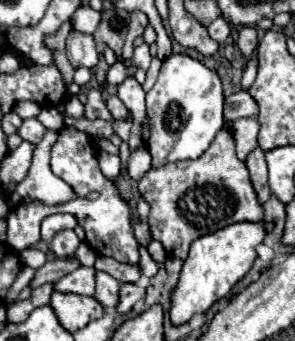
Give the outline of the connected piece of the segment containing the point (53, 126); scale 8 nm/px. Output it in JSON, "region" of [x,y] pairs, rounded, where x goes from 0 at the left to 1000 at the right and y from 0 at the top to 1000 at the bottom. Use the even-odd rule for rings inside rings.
{"region":[[[156,311],[136,323],[136,334],[122,340],[163,381],[183,381],[183,387],[203,387],[217,375],[217,346],[210,334],[183,317],[183,311]]]}

